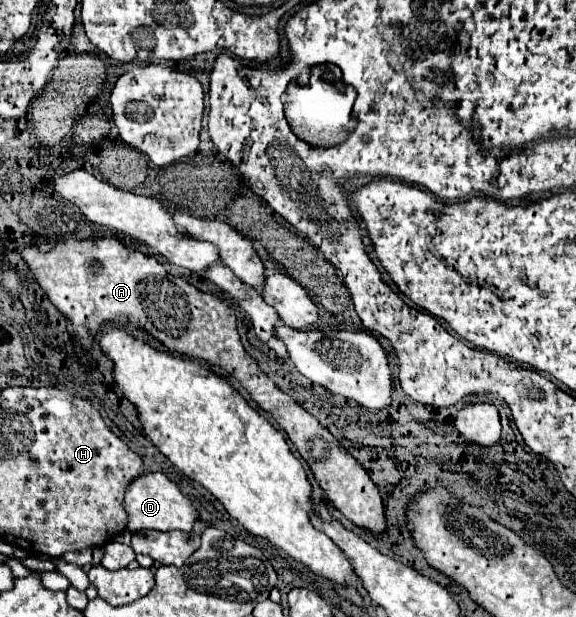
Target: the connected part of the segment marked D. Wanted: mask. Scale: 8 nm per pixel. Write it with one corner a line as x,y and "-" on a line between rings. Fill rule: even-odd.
149,473
137,477
125,495
125,511
129,513
127,529
131,533
141,529
157,529
157,531
185,531
189,533
193,529
193,523
199,519
199,513
195,511
191,499
179,491
179,487
169,481
163,473

